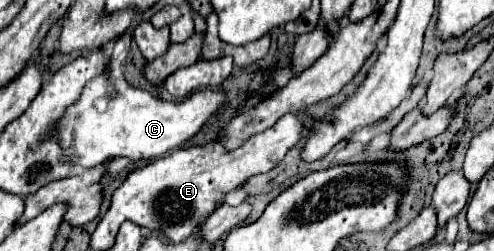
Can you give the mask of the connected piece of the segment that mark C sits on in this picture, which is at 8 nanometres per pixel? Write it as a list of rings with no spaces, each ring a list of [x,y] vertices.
[[[124,32],[114,42],[110,60],[110,80],[90,80],[80,100],[60,120],[60,144],[64,148],[64,158],[72,164],[92,168],[116,156],[126,156],[130,160],[160,158],[170,150],[182,146],[194,134],[198,134],[200,128],[218,110],[224,108],[226,90],[200,90],[180,102],[168,102],[162,98],[154,98],[146,90],[130,86],[122,78],[122,60],[126,60],[128,56],[130,42],[132,32]]]

